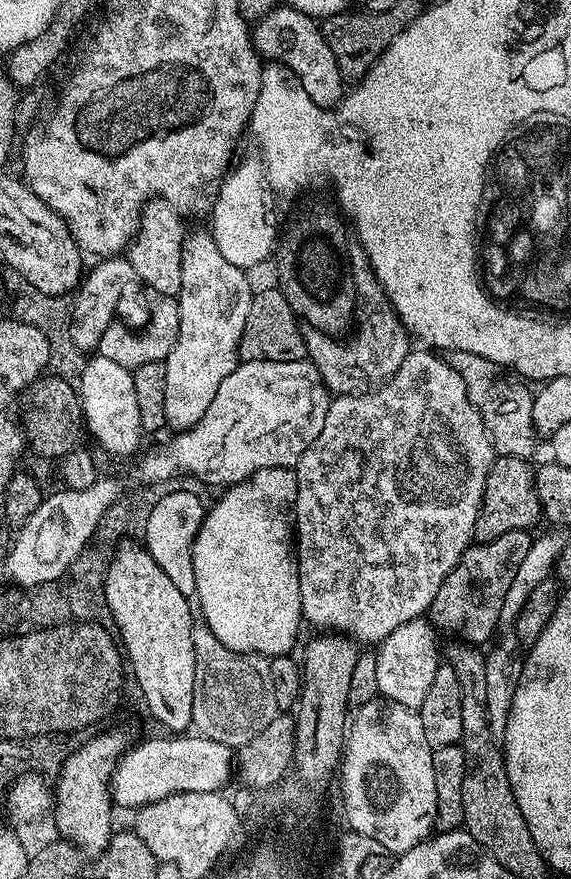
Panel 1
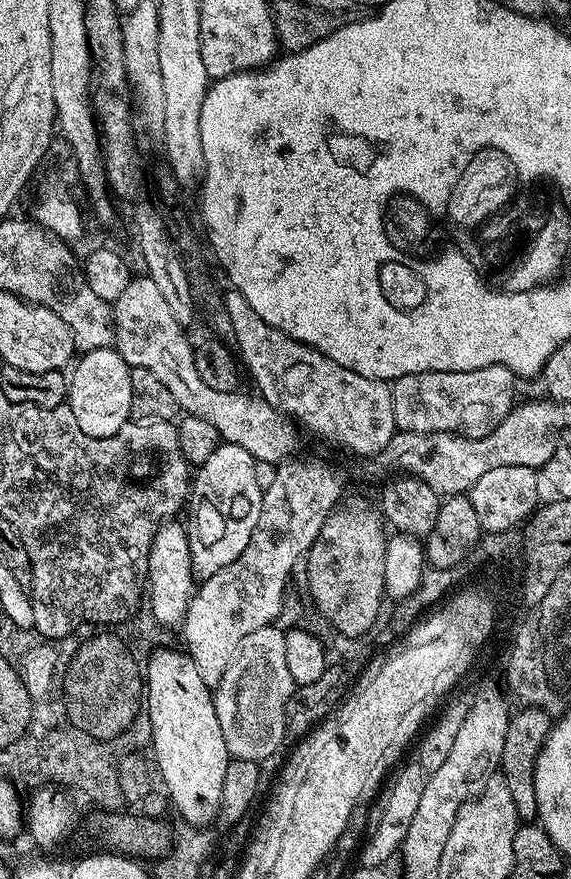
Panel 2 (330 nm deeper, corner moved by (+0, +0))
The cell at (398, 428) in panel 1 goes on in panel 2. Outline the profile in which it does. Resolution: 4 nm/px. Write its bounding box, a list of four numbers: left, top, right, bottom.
[391,364,517,438]

